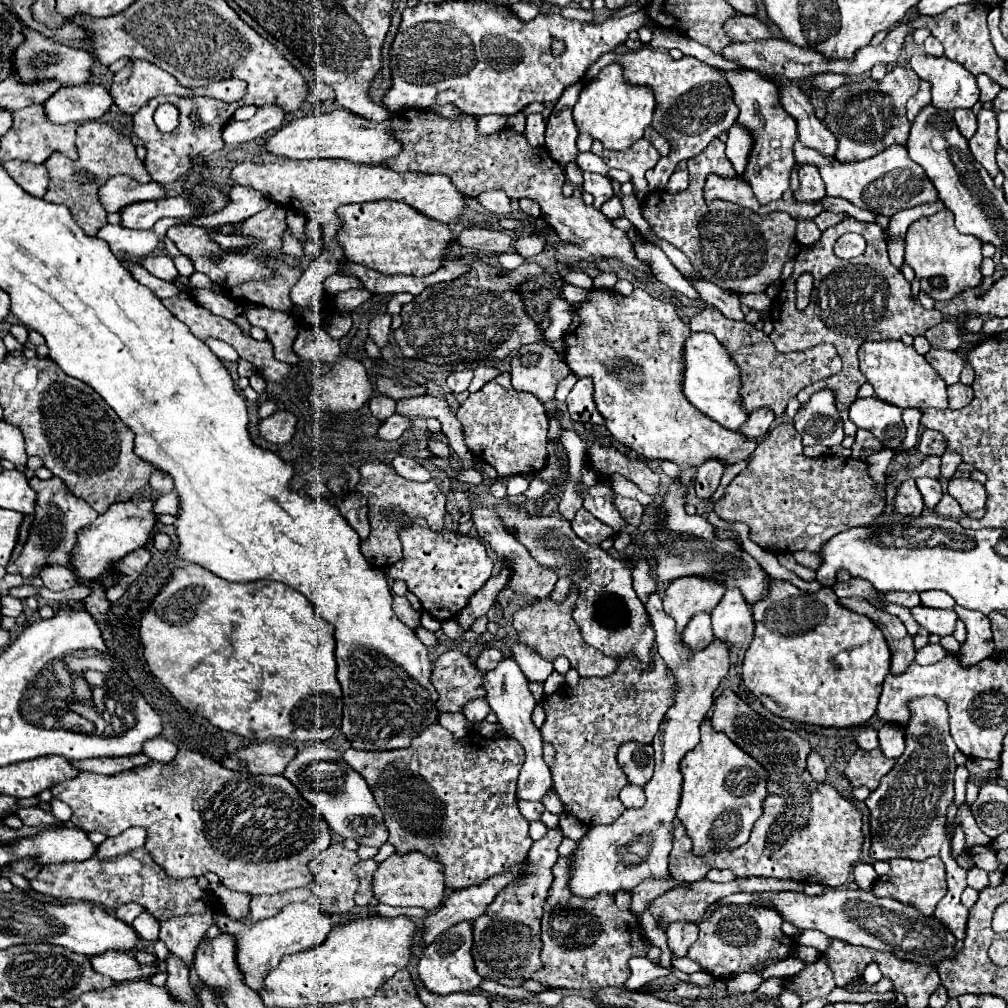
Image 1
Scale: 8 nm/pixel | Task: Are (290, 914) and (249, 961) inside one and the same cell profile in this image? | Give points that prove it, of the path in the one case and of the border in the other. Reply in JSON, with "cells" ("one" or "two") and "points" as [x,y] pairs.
{"cells":"one","points":[[292,929]]}

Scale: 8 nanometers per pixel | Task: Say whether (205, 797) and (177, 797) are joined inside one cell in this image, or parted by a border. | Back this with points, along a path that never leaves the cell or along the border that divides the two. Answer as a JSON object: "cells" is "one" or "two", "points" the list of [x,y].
{"cells":"one","points":[[191,793]]}

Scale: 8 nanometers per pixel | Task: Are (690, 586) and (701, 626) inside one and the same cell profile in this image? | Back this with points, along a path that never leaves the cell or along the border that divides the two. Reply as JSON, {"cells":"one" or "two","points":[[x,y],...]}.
{"cells":"two","points":[[681,633],[684,631],[684,628],[686,628],[686,626],[688,625],[688,622],[690,622],[690,620],[696,614],[702,612],[710,613]]}

